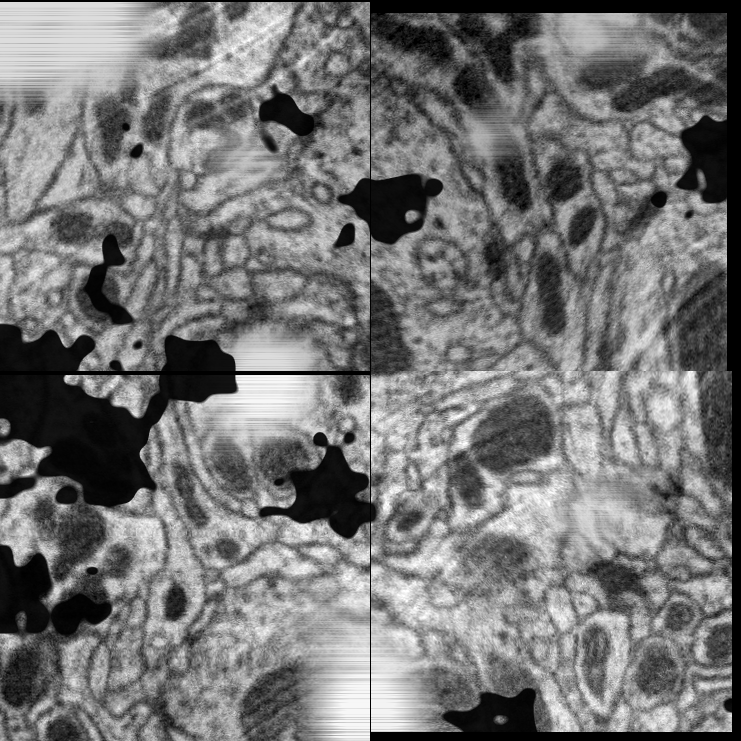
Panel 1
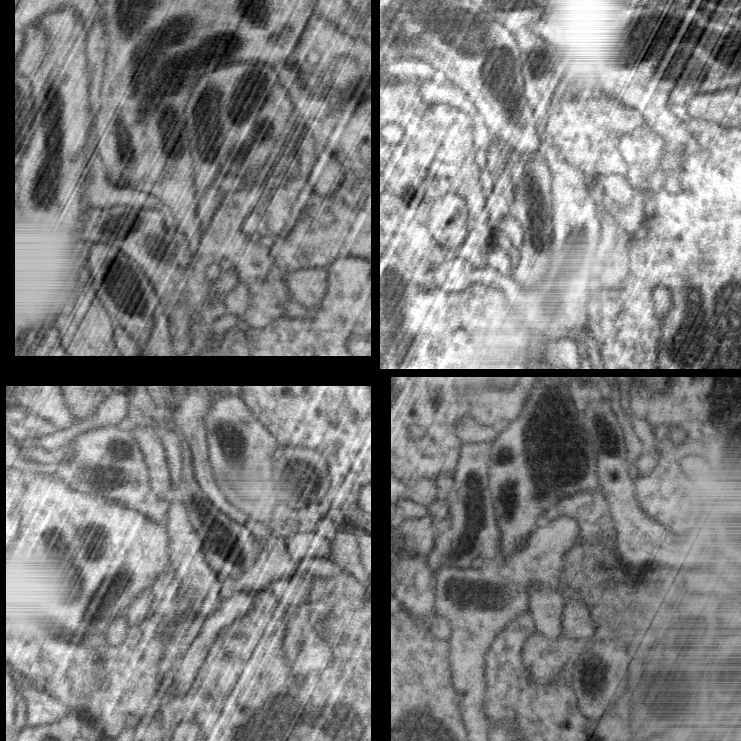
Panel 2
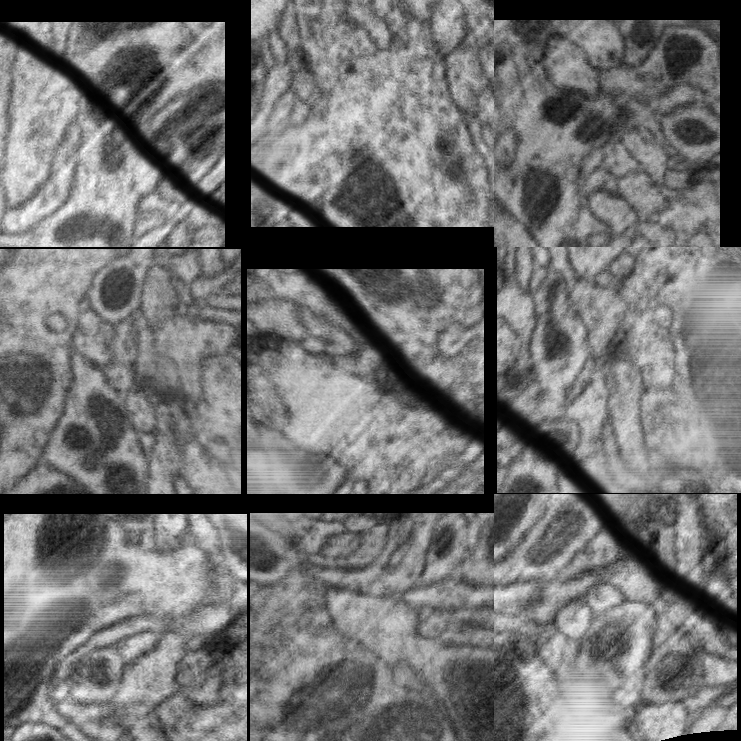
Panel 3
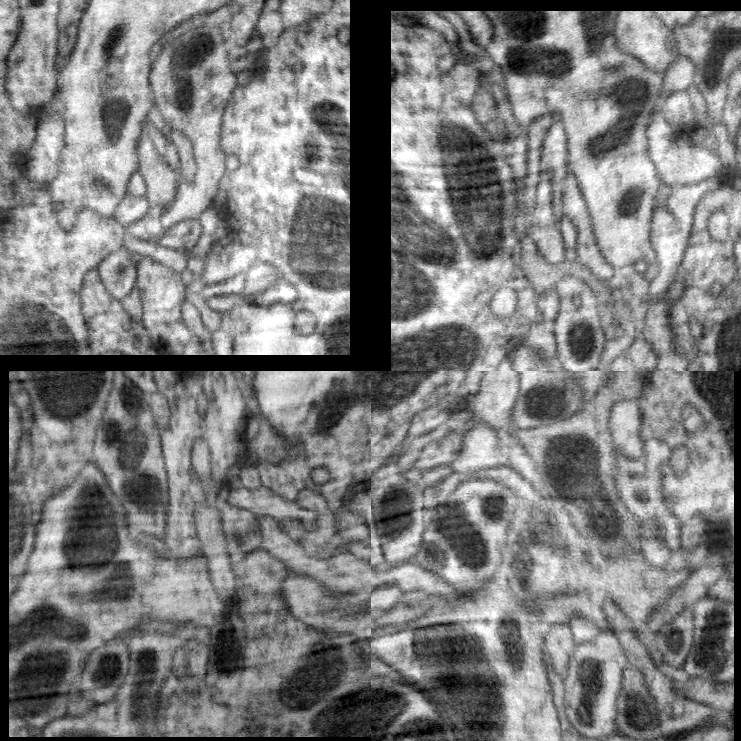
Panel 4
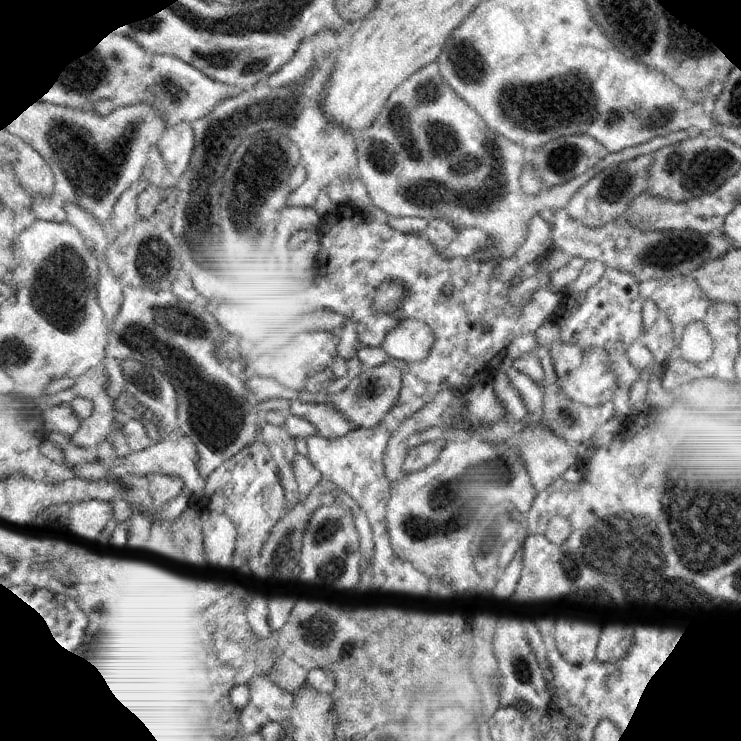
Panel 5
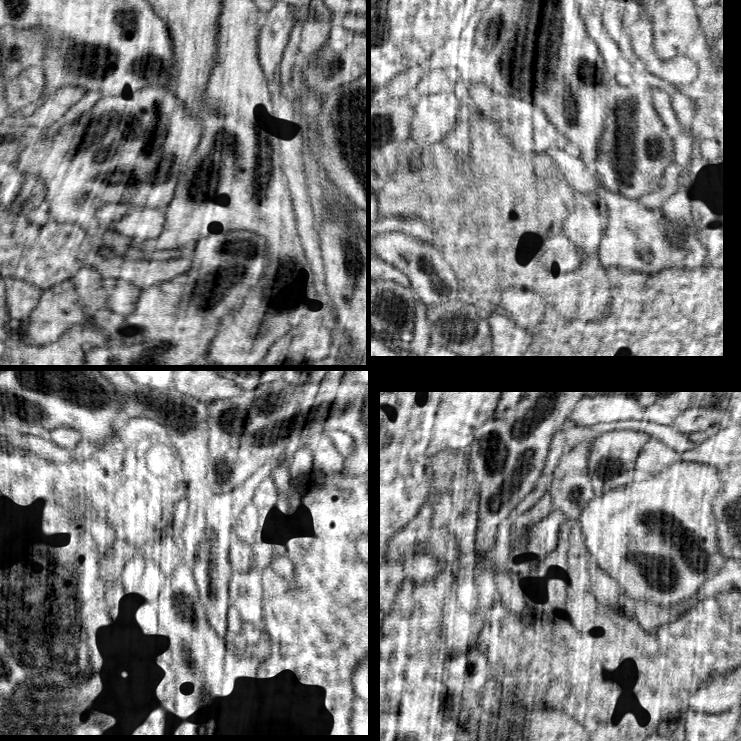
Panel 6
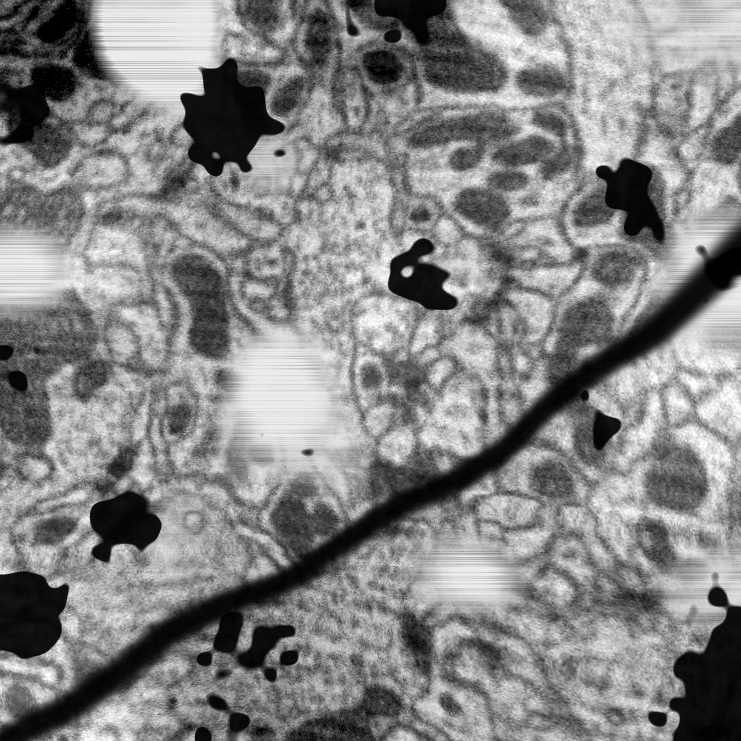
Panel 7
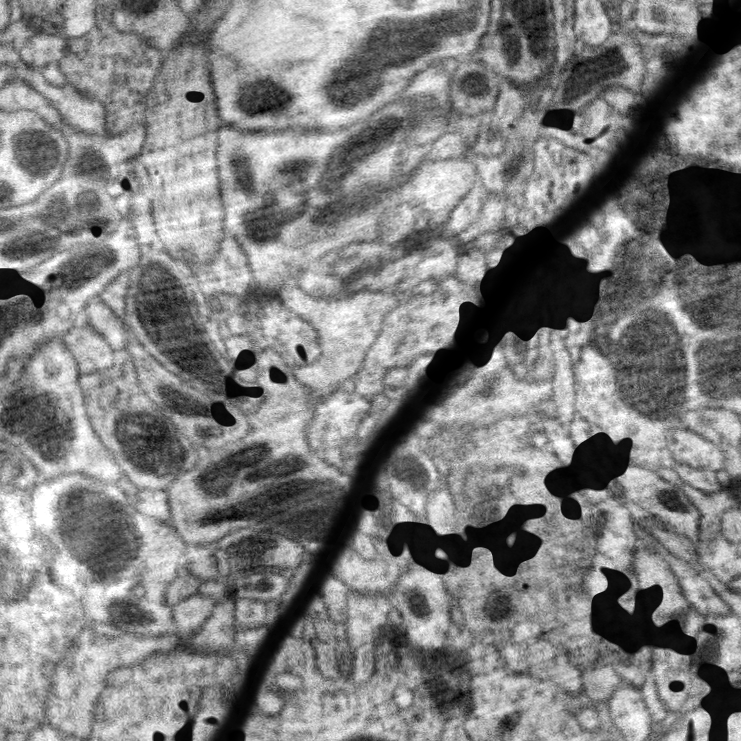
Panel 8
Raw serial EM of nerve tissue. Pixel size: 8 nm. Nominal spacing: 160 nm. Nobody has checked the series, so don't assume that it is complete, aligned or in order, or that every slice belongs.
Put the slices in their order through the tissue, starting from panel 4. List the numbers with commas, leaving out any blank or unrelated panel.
4, 3, 1, 2, 6, 7, 5, 8

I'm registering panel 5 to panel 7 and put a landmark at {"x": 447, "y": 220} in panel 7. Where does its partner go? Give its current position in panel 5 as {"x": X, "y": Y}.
{"x": 418, "y": 212}

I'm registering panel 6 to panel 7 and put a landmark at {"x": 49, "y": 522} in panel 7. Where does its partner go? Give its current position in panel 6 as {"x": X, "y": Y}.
{"x": 380, "y": 121}

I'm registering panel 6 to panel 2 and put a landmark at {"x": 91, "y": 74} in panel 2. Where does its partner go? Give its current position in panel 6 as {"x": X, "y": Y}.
{"x": 281, "y": 88}

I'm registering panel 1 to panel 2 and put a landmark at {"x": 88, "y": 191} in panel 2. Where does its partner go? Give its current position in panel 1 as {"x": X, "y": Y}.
{"x": 64, "y": 201}

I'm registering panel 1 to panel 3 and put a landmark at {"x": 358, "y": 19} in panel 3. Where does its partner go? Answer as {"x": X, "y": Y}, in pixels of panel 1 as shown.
{"x": 342, "y": 56}

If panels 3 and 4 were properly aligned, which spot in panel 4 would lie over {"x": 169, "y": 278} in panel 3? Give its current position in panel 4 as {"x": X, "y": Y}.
{"x": 165, "y": 264}

